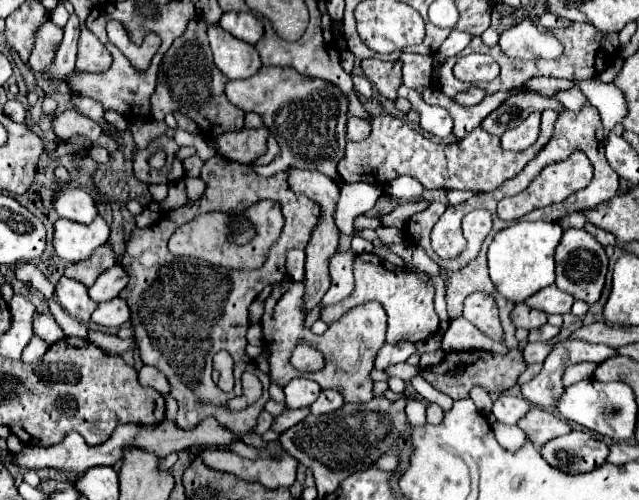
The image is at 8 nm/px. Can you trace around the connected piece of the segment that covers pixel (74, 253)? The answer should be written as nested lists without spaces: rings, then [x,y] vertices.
[[[96,216],[90,224],[70,222],[58,218],[54,222],[54,248],[66,262],[80,262],[92,254],[98,246],[106,244],[110,228],[102,216]]]

